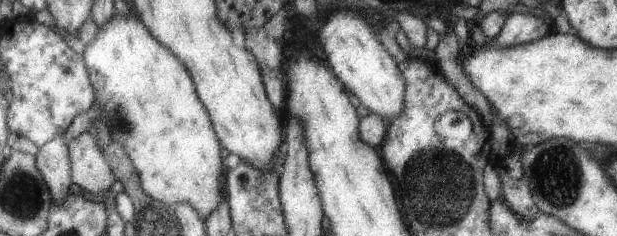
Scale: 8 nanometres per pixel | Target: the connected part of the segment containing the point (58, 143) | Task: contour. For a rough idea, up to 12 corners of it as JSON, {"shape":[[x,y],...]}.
{"shape":[[64,134],[37,151],[37,167],[55,204],[71,194],[72,163]]}

